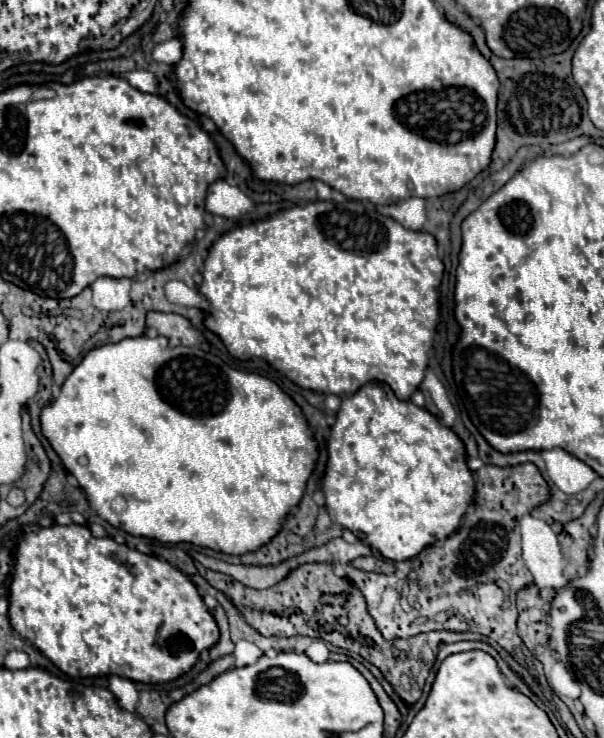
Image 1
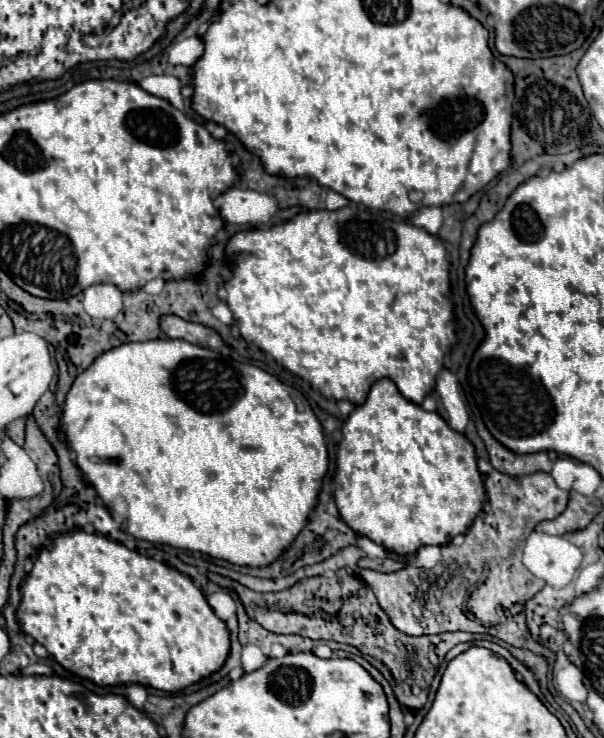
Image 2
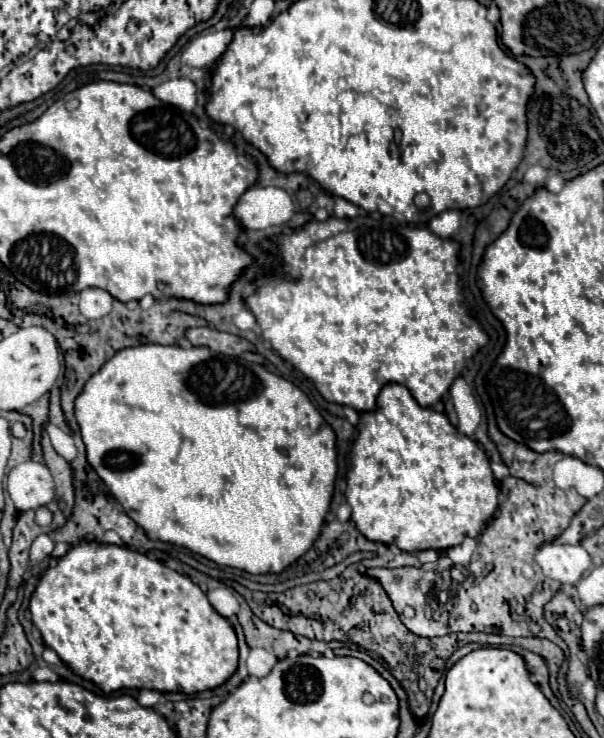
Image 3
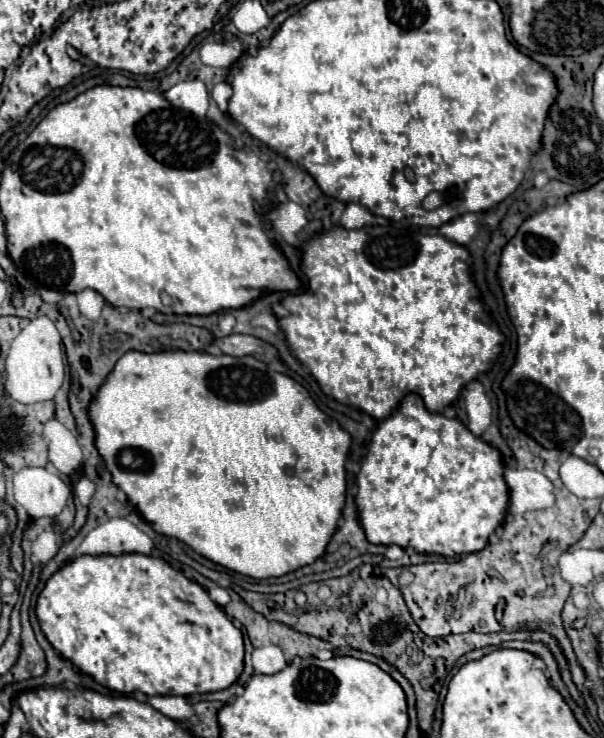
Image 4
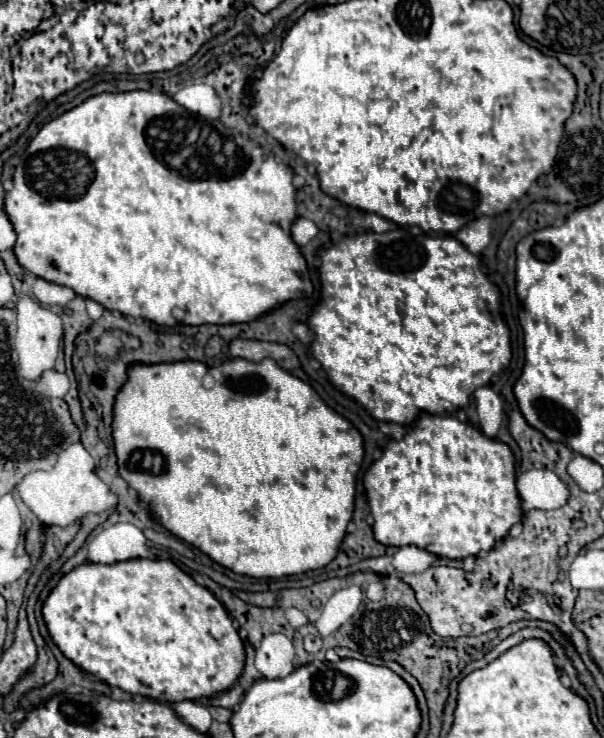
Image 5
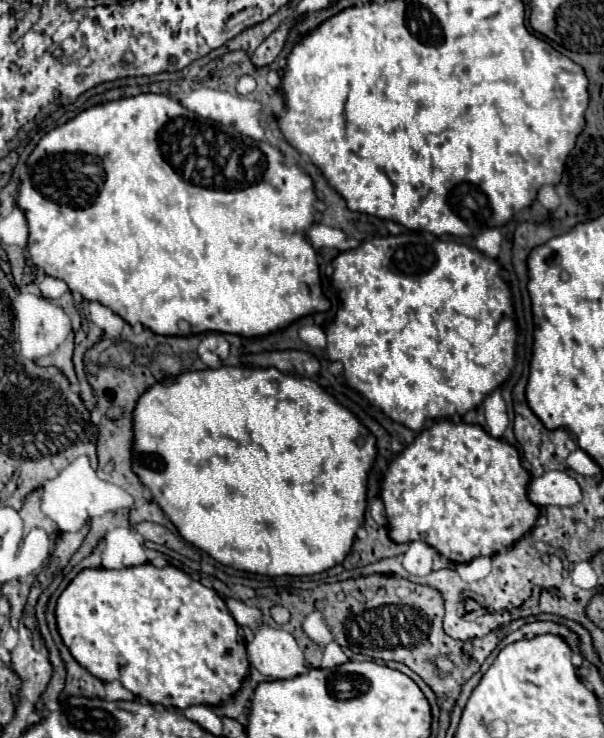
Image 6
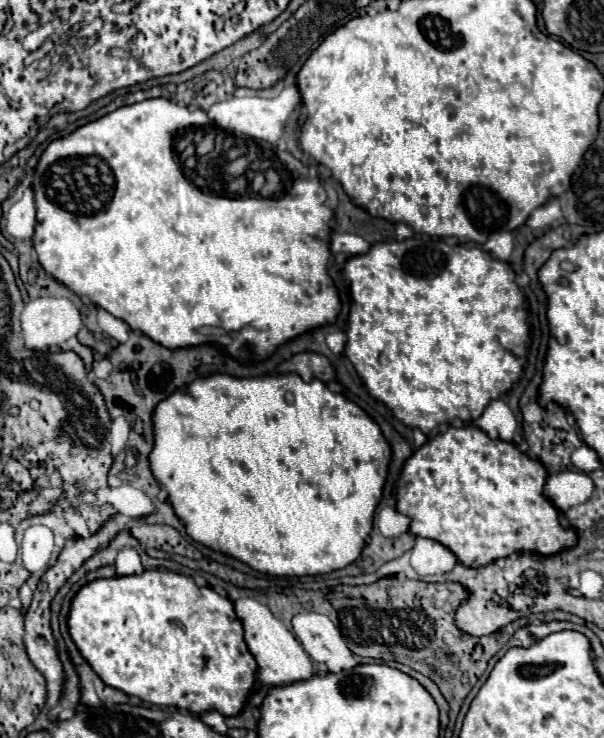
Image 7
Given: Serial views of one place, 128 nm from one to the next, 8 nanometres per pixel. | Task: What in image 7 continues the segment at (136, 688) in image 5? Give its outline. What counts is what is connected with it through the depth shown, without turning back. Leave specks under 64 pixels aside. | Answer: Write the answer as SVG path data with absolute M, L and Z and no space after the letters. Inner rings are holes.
M144 570L132 576L92 580L72 598L68 632L78 652L108 686L156 706L184 708L194 714L218 710L224 716L236 716L254 686L256 660L244 642L242 622L234 614L232 602L208 586L198 588L190 576Z

